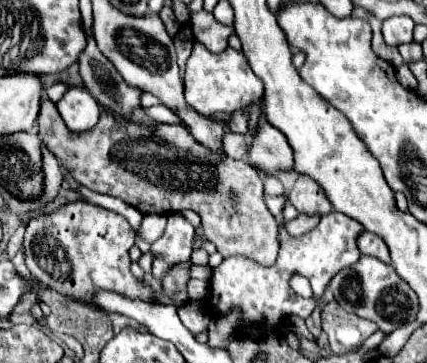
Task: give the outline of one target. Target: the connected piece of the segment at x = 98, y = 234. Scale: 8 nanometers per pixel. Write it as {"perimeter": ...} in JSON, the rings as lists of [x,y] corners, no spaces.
{"perimeter":[[[76,200],[62,204],[52,214],[32,218],[24,234],[24,256],[30,274],[54,292],[72,300],[90,302],[92,290],[108,288],[128,298],[152,302],[150,288],[142,286],[130,272],[128,250],[134,246],[136,232],[120,214],[102,206]]]}

